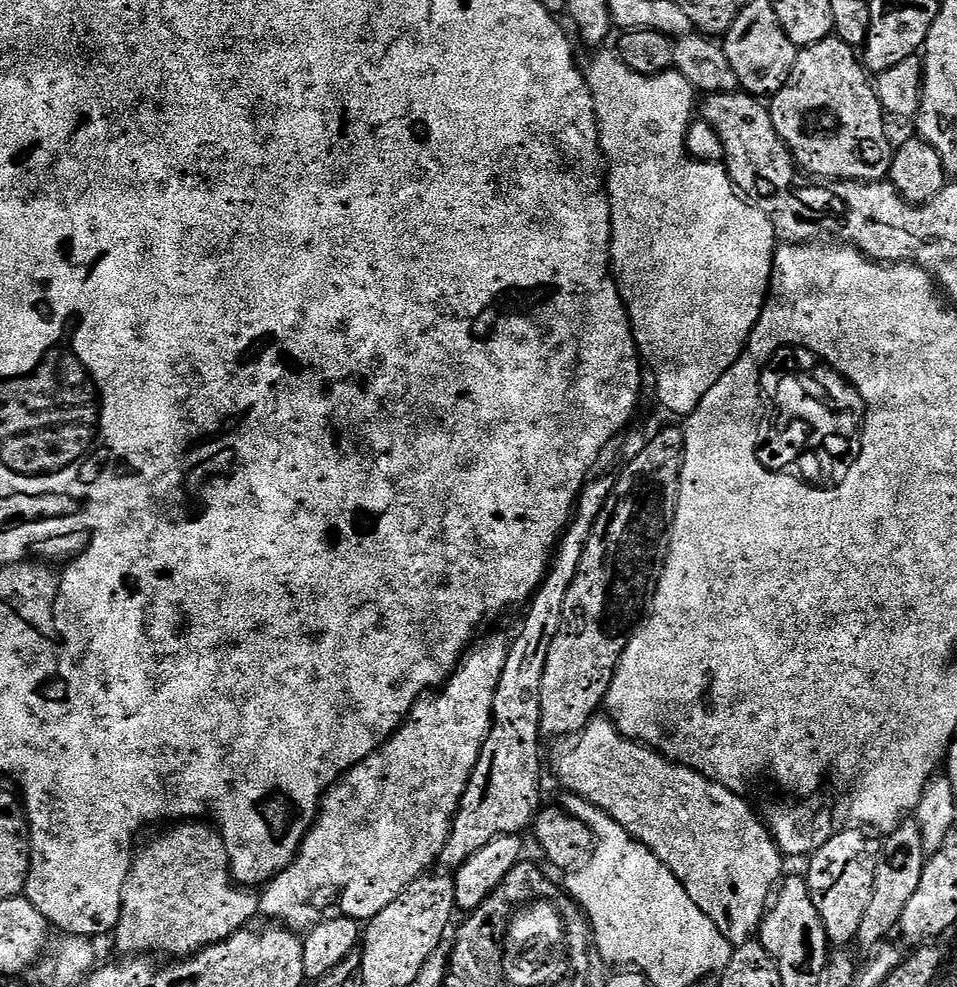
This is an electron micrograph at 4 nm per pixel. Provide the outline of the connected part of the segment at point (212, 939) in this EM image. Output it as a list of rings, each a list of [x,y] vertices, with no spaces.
[[[176,822],[135,853],[132,869],[122,890],[120,921],[116,923],[116,948],[125,957],[155,954],[160,958],[193,956],[211,944],[221,944],[236,932],[247,929],[260,911],[257,889],[234,879],[230,848],[219,827],[204,822]]]

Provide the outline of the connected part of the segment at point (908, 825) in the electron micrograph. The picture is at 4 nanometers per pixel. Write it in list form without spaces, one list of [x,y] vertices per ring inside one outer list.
[[[914,818],[905,819],[895,825],[887,833],[882,844],[882,855],[878,862],[878,874],[874,880],[874,898],[870,898],[870,906],[862,917],[859,943],[864,943],[868,950],[875,950],[889,939],[891,932],[895,933],[900,926],[902,910],[918,890],[918,882],[922,878],[922,870],[928,863],[929,853],[924,851],[920,823]]]

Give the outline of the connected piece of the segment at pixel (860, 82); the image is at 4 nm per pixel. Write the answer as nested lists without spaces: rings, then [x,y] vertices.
[[[829,38],[797,51],[786,86],[770,100],[774,128],[793,161],[812,176],[837,180],[883,181],[892,170],[893,145],[885,132],[886,116],[876,98],[876,90],[857,49]]]

